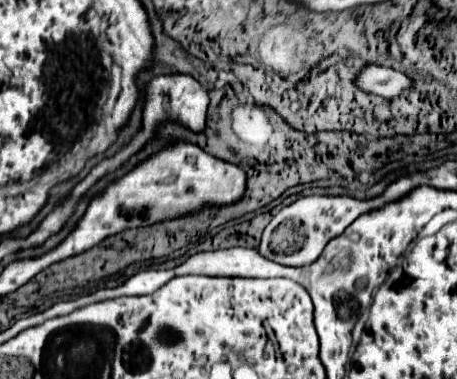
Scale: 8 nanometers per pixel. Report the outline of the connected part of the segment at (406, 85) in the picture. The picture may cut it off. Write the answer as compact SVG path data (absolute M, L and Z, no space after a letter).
M377 63L365 65L355 75L355 87L357 89L361 89L363 93L379 95L383 99L395 99L403 91L413 89L413 85L415 85L415 81L411 77L407 77L405 73L401 73L393 67L377 65Z

